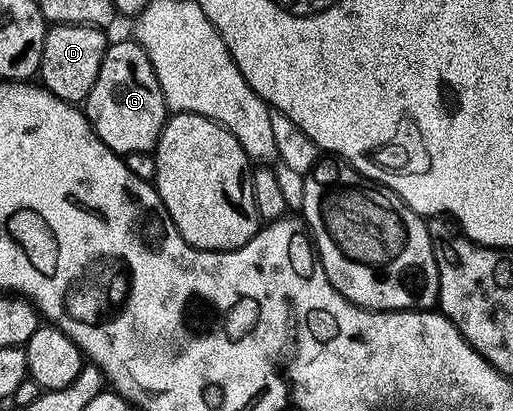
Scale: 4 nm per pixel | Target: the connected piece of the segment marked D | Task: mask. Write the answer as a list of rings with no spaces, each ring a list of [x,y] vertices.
[[[57,24],[48,27],[45,46],[42,47],[42,62],[37,73],[43,87],[70,104],[78,105],[86,101],[87,92],[97,78],[97,70],[101,70],[105,51],[103,36],[100,29],[81,24]]]

